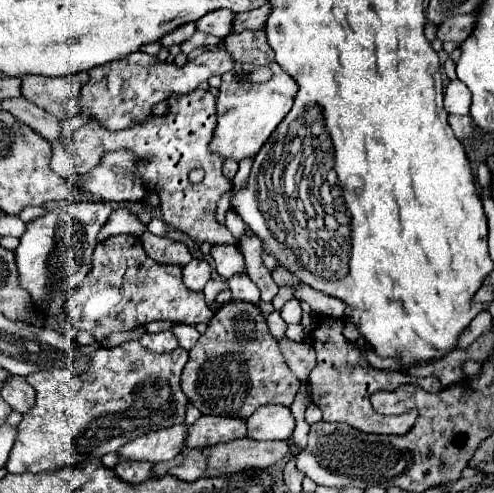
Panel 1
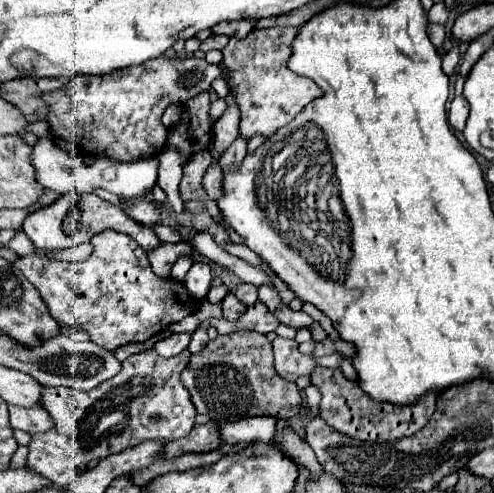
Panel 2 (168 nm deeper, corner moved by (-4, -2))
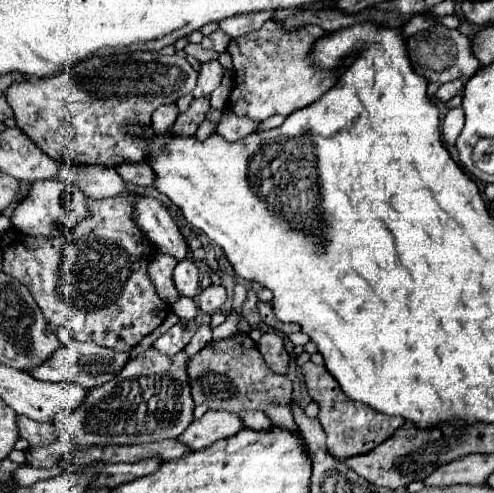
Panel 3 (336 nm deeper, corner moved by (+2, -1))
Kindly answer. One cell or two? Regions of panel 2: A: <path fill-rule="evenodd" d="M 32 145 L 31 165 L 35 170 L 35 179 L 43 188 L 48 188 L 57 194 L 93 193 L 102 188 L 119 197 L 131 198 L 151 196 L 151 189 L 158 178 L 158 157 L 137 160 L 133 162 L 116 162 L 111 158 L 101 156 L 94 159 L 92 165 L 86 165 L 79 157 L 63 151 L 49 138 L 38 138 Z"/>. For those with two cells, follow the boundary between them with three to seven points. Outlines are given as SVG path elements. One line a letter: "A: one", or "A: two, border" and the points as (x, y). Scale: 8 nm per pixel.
A: one

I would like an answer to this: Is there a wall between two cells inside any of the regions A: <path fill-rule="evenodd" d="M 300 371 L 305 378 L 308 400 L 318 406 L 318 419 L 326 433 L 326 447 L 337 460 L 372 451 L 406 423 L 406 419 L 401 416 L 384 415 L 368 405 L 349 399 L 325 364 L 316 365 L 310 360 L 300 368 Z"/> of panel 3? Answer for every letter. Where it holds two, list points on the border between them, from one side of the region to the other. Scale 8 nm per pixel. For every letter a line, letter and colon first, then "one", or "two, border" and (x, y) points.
A: one

